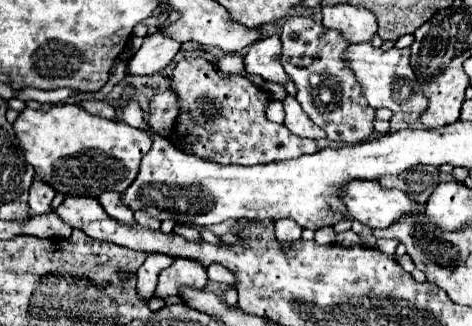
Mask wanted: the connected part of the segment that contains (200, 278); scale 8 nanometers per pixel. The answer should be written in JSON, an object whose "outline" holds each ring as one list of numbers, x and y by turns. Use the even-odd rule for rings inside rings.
{"outline":[[176,258,170,268,160,272,158,286,156,286,156,296,158,298,178,296,180,288,184,288,184,286,204,288,206,280,208,280,208,276,206,276,204,266,196,264,194,260,180,260,180,258]]}

